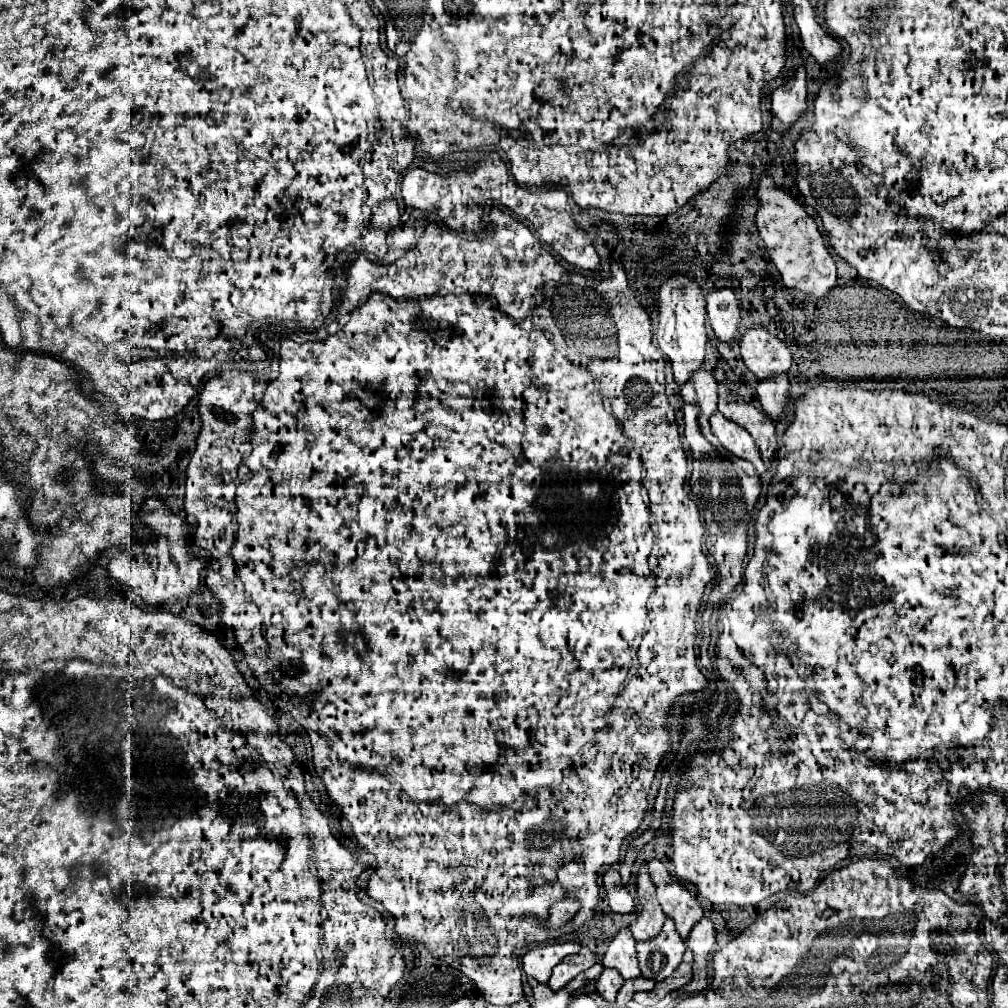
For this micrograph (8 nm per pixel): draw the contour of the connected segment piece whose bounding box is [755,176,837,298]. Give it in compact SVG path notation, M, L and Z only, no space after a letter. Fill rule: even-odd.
M763 176L757 188L759 210L757 210L757 228L765 242L765 250L787 288L799 290L807 296L823 298L837 282L837 268L835 260L831 258L823 234L817 230L815 220L805 212L803 204L797 202L787 192L779 190L769 176Z

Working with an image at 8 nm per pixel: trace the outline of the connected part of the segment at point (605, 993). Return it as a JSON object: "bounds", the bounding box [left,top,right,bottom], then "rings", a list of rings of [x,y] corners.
{"bounds":[595,968,623,1002],"rings":[[[605,968],[603,974],[597,978],[597,984],[595,984],[595,990],[599,992],[601,998],[605,998],[607,1002],[615,1002],[615,996],[619,992],[619,988],[623,986],[623,976],[619,976],[619,972],[611,970],[611,968]]]}

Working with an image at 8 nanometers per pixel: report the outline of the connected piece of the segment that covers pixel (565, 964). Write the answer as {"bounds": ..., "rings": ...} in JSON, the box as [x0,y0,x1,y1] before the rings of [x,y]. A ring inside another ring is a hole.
{"bounds":[549,948,597,992],"rings":[[[581,948],[579,954],[563,960],[561,964],[555,966],[555,972],[551,974],[551,980],[549,980],[549,988],[553,992],[559,992],[561,988],[565,988],[567,982],[571,982],[579,972],[591,968],[593,964],[597,962],[597,956],[589,950],[589,948]]]}

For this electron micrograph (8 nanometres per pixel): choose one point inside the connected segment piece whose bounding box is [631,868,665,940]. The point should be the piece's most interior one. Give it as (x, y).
(649, 921)

